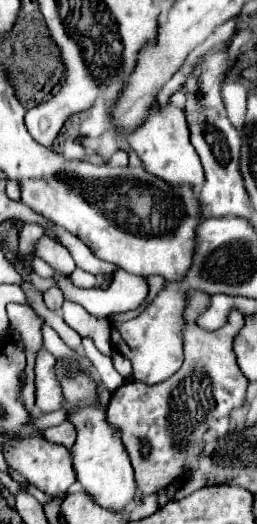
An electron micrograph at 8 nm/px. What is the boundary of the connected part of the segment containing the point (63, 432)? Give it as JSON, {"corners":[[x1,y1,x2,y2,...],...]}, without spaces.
{"corners":[[62,422,60,426,52,426,52,428,46,428,44,430,44,438,52,440,52,442,60,442,64,444,66,448,72,448,74,444,74,438,76,438,76,430,70,422]]}

